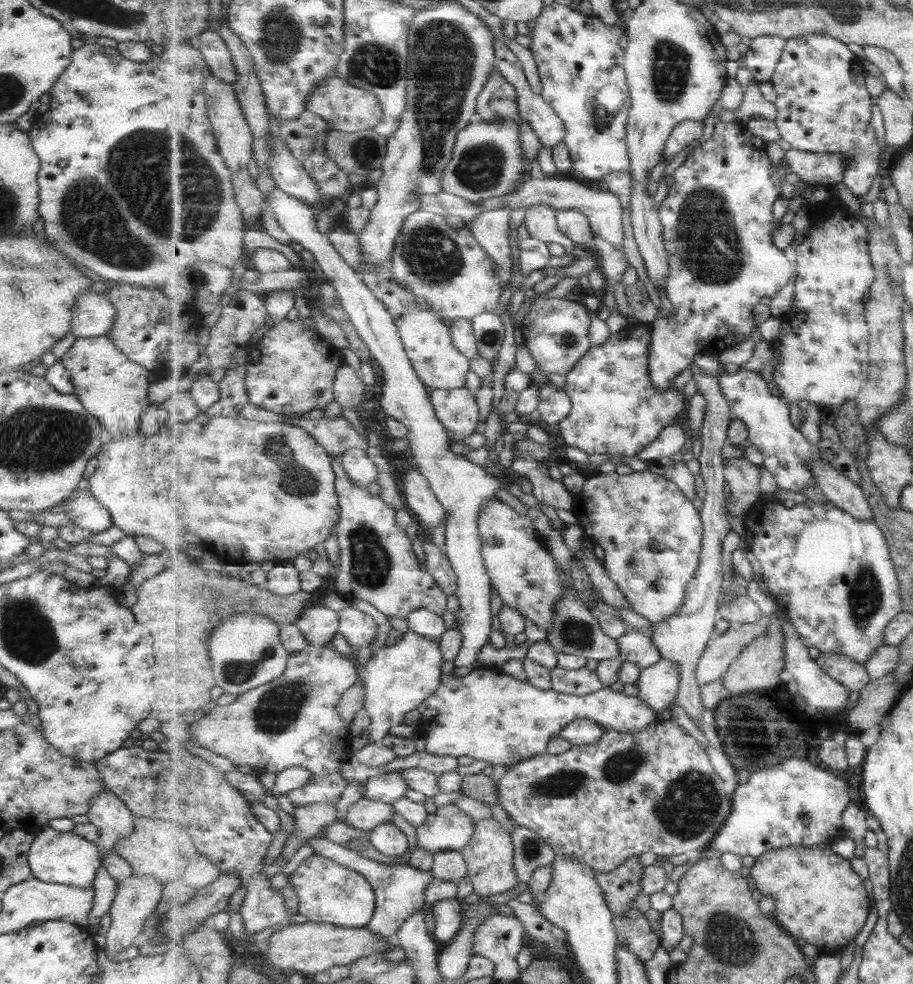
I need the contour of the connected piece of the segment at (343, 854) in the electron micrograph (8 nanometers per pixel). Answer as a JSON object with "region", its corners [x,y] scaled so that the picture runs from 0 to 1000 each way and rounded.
{"region":[[[338,852],[335,854],[340,858],[344,867],[367,874],[378,880],[398,888],[403,896],[407,898],[409,905],[412,907],[413,923],[409,930],[407,936],[401,940],[402,943],[411,945],[413,949],[421,952],[422,955],[432,960],[437,944],[444,939],[444,936],[453,930],[453,927],[459,927],[467,917],[465,907],[472,896],[476,894],[474,886],[461,885],[456,881],[450,881],[446,876],[437,878],[426,878],[413,876],[404,872],[398,872],[382,862],[378,862],[375,858],[364,856],[356,852]]]}

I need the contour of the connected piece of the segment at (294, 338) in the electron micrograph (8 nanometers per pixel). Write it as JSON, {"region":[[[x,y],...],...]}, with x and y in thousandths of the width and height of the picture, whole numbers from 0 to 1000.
{"region":[[[323,324],[323,326],[319,327],[319,325],[310,325],[309,327],[306,327],[306,329],[299,331],[298,335],[295,335],[292,339],[290,339],[290,342],[288,345],[279,350],[276,354],[272,356],[273,360],[273,368],[269,370],[272,372],[271,376],[271,384],[269,384],[269,390],[271,397],[273,400],[273,409],[276,412],[279,412],[281,414],[285,414],[286,416],[290,416],[292,418],[297,418],[299,420],[306,420],[306,421],[319,421],[319,420],[335,420],[341,419],[341,417],[349,417],[349,416],[357,416],[363,409],[366,407],[366,388],[367,388],[367,381],[369,381],[369,376],[371,376],[371,373],[376,371],[376,360],[373,360],[373,356],[367,354],[367,352],[363,352],[360,348],[357,348],[353,345],[347,337],[342,337],[330,327],[329,324]]]}

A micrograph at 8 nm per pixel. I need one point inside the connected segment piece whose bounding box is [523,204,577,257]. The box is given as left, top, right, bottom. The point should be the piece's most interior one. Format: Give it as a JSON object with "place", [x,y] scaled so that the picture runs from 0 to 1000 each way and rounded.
{"place":[593,224]}

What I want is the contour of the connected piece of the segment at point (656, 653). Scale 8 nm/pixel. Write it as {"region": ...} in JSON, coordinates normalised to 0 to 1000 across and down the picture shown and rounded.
{"region":[[[692,639],[677,648],[677,654],[679,667],[685,672],[696,674],[700,679],[711,679],[726,670],[725,663],[720,659],[713,646],[709,647]]]}

